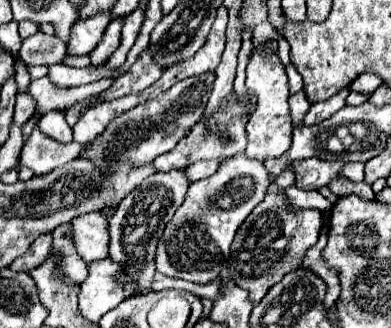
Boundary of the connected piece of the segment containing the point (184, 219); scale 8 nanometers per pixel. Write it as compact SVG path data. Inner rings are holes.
M242 153L222 161L212 177L190 183L184 203L176 209L158 241L156 269L168 277L192 283L210 283L218 279L220 269L230 257L230 243L238 227L260 199L264 199L268 185L270 173L266 167L258 159L248 159Z

